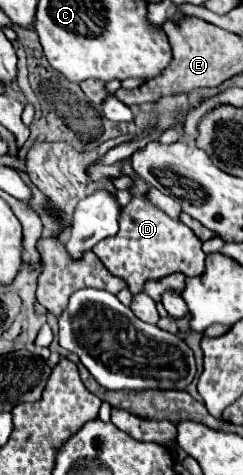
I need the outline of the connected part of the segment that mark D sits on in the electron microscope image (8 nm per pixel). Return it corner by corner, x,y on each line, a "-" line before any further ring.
133,197
129,205
125,205
125,213
121,215
119,233
99,241
93,251
103,261
103,265
117,277
129,283
129,291
137,295
143,289
147,279
159,279
169,273
181,271
185,275
197,275
205,269
205,253
201,249
201,239
181,221
167,217
149,201
141,201
141,197

